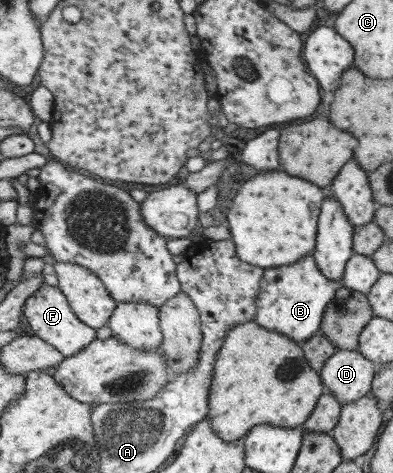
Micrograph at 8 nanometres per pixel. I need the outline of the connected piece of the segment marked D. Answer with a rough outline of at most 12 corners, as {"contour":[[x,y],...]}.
{"contour":[[338,349],[319,371],[341,405],[370,393],[376,364]]}

